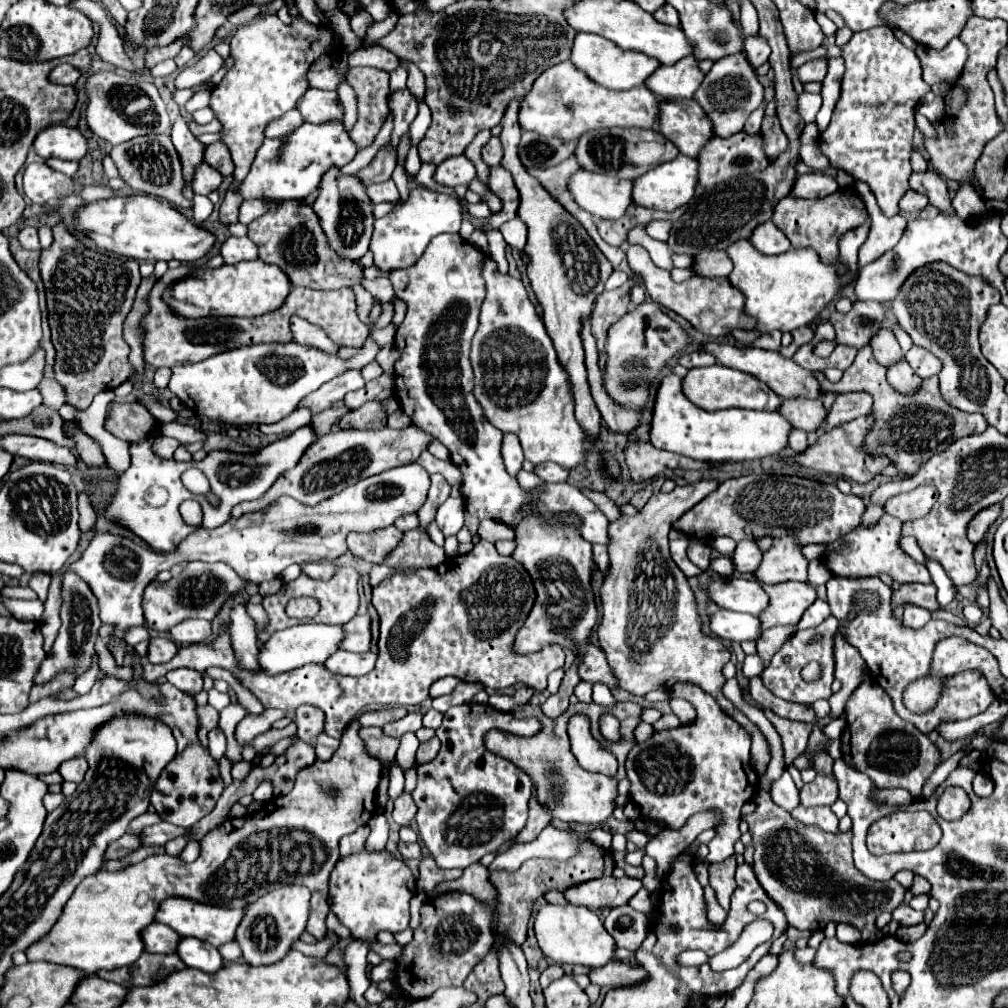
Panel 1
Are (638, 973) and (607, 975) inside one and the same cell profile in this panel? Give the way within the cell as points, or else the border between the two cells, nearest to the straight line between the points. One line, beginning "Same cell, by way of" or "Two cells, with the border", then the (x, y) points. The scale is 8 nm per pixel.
Same cell, by way of (622, 971)

